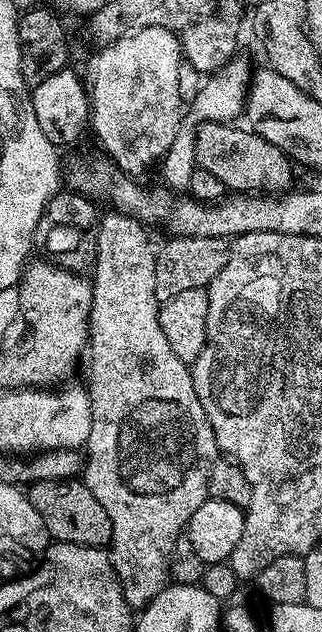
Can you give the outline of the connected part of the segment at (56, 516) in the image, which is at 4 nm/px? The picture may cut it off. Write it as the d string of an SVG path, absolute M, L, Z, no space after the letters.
M80 478L39 481L28 488L27 494L39 517L43 517L43 525L47 525L50 540L102 549L112 544L111 517L107 517L107 509L99 505L95 493L91 493L91 489L87 489Z

